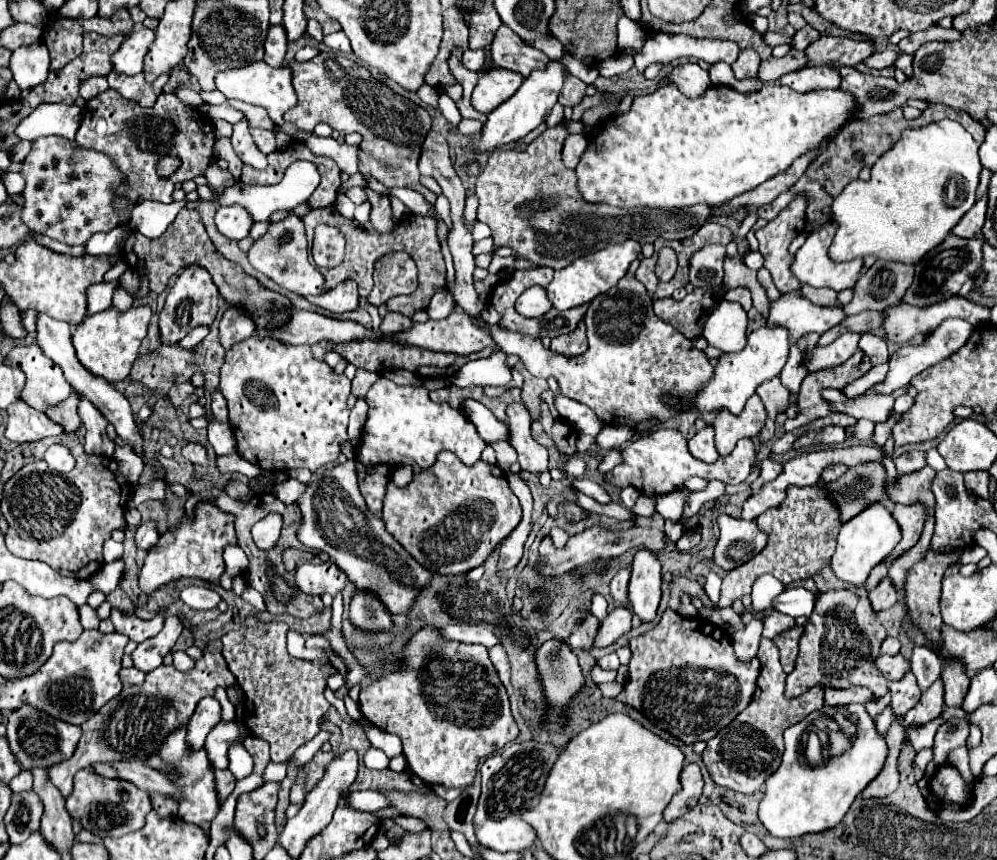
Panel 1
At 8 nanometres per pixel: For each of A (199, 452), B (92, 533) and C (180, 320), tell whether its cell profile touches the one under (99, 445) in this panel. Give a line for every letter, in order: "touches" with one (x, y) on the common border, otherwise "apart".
A: apart
B: touches (94, 455)
C: apart

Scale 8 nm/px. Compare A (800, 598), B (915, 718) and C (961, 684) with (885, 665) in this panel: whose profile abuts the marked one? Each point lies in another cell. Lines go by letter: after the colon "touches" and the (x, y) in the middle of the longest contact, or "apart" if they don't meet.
A: apart
B: apart
C: apart

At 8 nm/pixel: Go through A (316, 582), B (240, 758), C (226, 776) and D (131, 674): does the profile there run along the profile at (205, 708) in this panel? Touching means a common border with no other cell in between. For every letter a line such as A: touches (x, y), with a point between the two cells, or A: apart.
A: apart
B: apart
C: apart
D: apart

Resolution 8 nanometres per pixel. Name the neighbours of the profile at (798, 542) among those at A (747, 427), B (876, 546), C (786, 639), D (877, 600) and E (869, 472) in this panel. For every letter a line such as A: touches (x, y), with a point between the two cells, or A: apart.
A: apart
B: touches (836, 544)
C: apart
D: apart
E: touches (835, 501)

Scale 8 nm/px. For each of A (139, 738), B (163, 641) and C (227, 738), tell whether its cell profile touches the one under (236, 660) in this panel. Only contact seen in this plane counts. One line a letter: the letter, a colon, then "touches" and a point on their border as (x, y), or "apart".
A: touches (226, 661)
B: apart
C: touches (246, 726)

